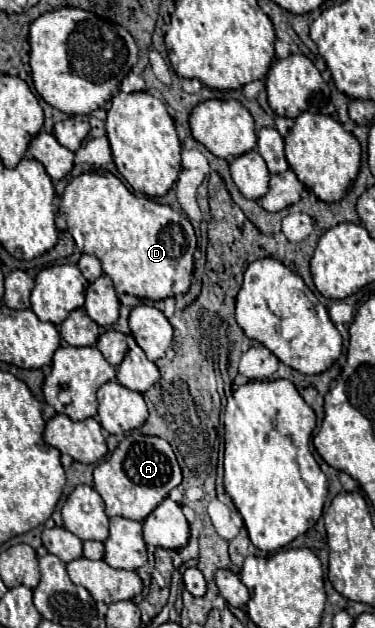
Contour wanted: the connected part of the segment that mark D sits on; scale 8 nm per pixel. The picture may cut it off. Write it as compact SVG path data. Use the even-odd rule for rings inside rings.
M92 171L74 177L66 185L58 213L66 219L76 247L100 259L116 293L162 301L188 291L196 235L192 225L184 221L184 215L170 205L160 205L148 197L130 193L110 171Z

